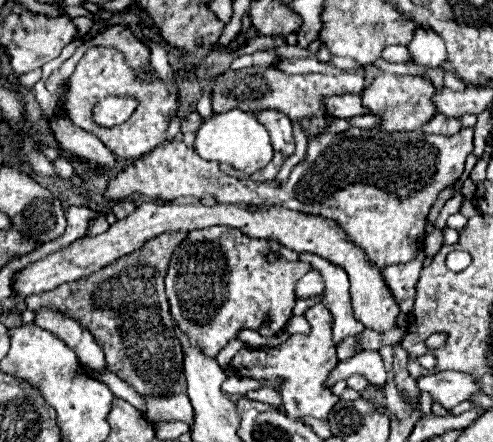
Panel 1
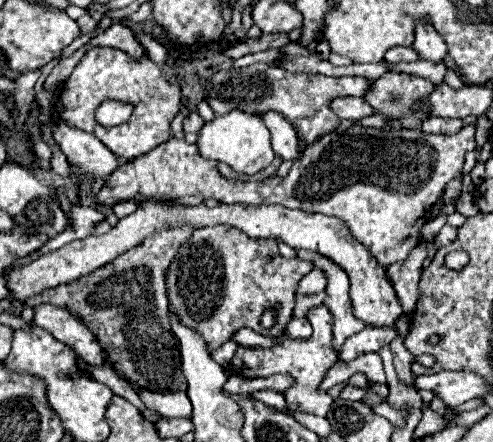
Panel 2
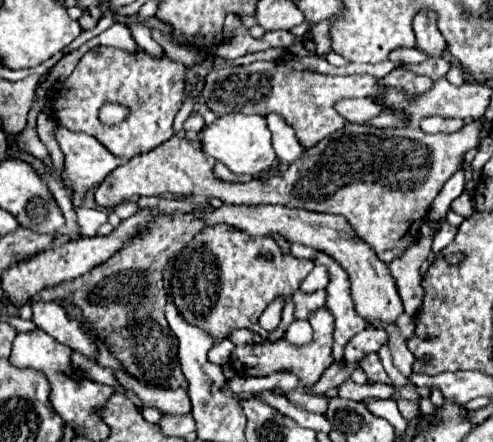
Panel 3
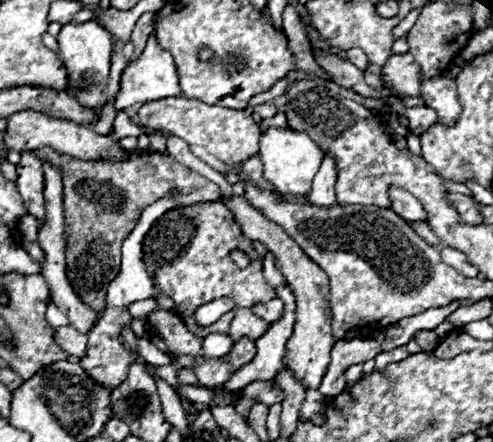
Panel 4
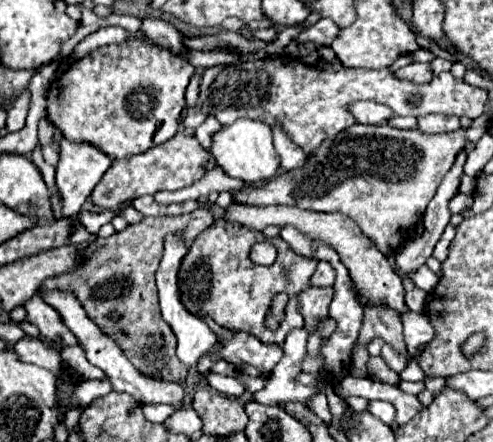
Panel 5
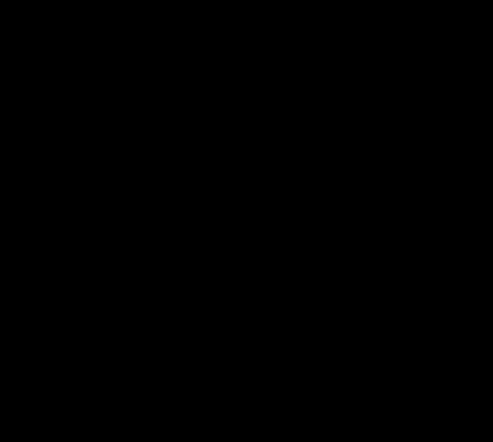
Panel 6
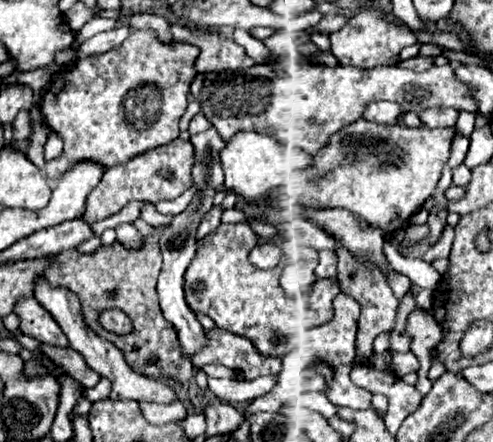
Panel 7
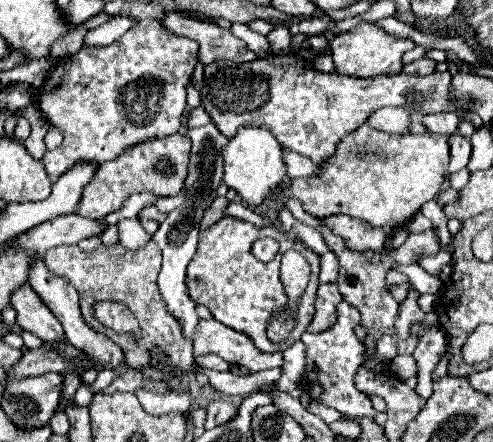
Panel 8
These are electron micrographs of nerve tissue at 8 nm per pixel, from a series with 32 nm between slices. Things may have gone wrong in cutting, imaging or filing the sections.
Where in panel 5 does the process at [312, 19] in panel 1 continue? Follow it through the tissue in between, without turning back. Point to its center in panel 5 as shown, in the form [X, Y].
[331, 2]

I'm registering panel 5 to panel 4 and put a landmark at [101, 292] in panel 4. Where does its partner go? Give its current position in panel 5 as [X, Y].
[175, 366]

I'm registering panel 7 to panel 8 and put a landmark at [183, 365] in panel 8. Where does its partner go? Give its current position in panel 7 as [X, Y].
[184, 371]

